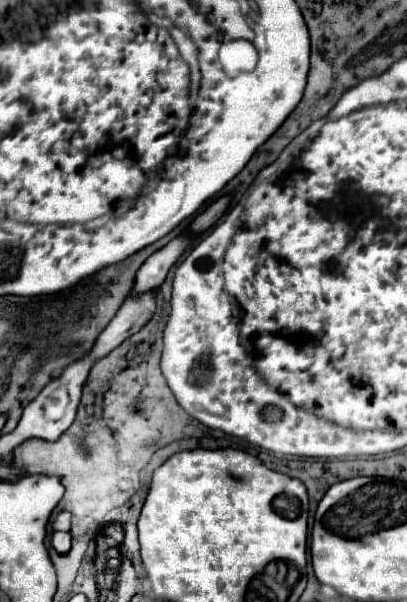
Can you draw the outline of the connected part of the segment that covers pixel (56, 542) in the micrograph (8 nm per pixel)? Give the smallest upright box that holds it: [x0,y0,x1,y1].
[51,532,71,554]

